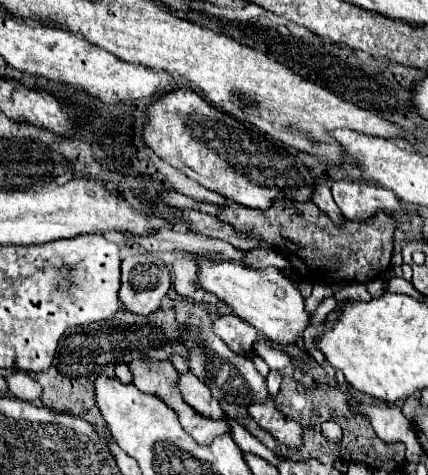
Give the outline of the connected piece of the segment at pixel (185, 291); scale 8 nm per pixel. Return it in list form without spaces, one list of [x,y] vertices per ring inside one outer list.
[[[177,258],[171,264],[173,268],[173,286],[175,292],[183,298],[191,298],[195,302],[205,304],[217,304],[217,298],[213,294],[205,294],[197,282],[197,264],[191,258]]]

